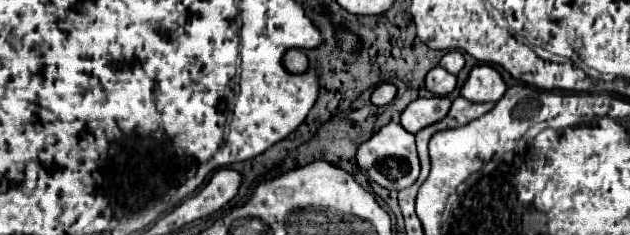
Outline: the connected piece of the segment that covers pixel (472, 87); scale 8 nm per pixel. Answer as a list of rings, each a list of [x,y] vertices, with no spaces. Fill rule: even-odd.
[[[477,65],[471,69],[461,89],[461,95],[481,103],[481,101],[499,101],[505,91],[507,83],[503,81],[497,69],[493,69],[491,65]]]

